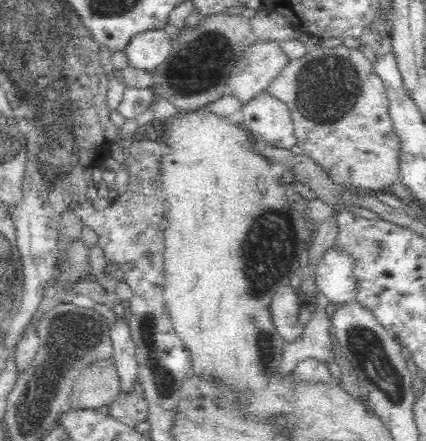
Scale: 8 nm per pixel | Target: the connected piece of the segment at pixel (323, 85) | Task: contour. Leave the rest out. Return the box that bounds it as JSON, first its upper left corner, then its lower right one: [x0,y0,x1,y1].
[267,45,399,193]

